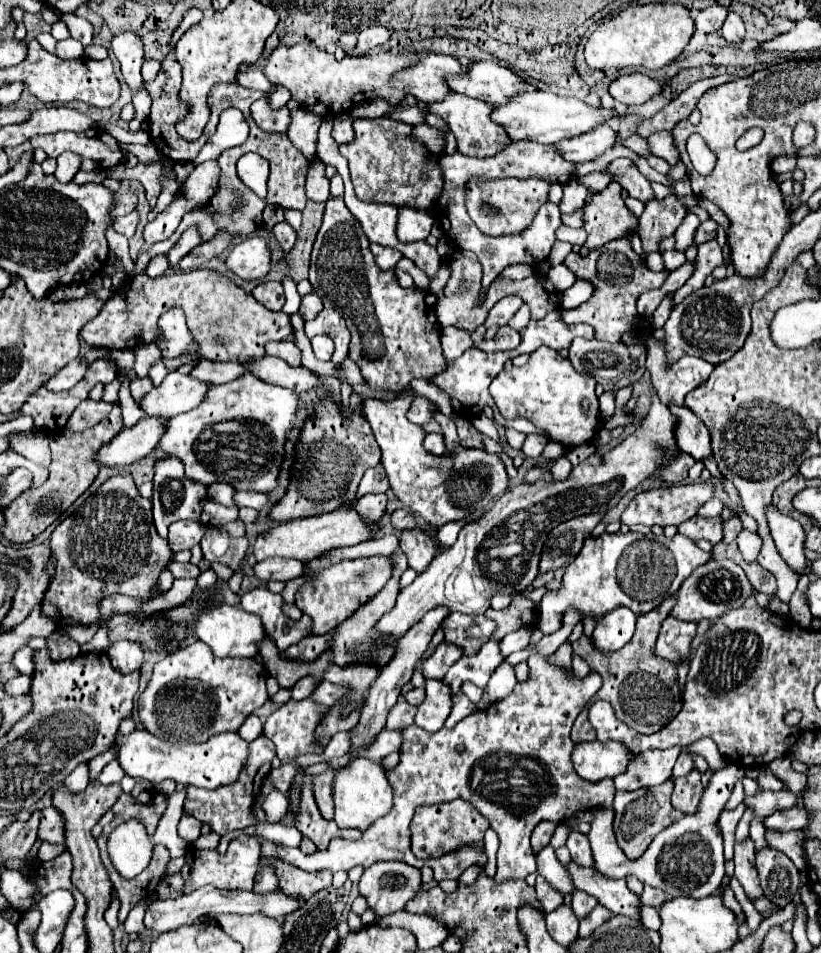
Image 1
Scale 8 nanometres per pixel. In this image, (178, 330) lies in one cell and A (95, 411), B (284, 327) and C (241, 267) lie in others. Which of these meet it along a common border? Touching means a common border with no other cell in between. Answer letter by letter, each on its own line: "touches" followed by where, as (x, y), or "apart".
A: apart
B: touches (186, 325)
C: apart

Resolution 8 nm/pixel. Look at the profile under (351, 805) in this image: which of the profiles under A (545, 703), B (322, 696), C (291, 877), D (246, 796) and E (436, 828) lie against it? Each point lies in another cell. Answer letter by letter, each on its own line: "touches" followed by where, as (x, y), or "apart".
A: touches (391, 805)
B: apart
C: apart
D: apart
E: apart

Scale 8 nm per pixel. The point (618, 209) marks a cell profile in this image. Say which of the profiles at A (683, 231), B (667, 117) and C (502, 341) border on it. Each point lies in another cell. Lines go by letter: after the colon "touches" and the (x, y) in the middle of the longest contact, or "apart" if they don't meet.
A: apart
B: apart
C: apart

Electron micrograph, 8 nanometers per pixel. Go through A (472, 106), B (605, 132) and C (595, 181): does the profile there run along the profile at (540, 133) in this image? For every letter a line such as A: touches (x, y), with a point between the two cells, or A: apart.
A: touches (500, 125)
B: touches (579, 134)
C: apart

